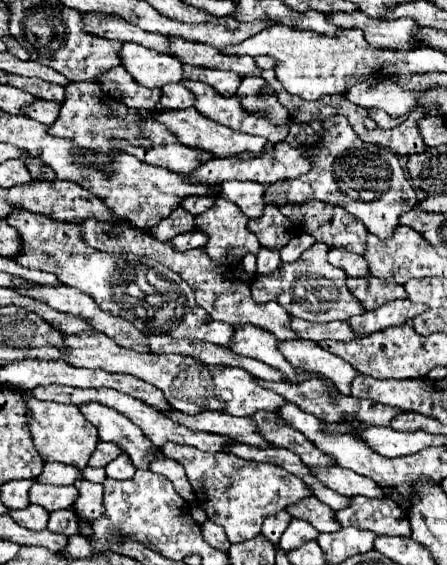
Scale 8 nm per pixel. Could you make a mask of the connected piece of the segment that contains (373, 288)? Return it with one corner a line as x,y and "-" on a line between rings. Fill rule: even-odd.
365,276
365,278
347,278
347,288
349,292
361,302
365,310
379,308
381,304
397,298
407,298
405,290
401,284
395,282
385,282
375,276

